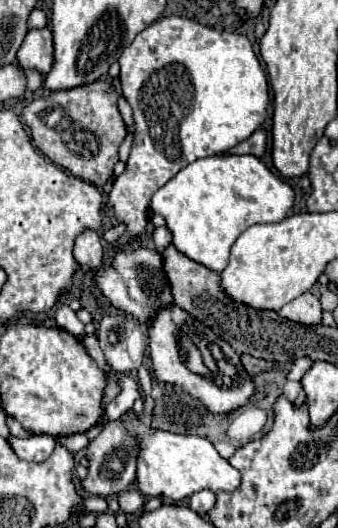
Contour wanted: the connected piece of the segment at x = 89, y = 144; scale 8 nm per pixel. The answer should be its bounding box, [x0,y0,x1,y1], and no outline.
[22,80,126,188]

